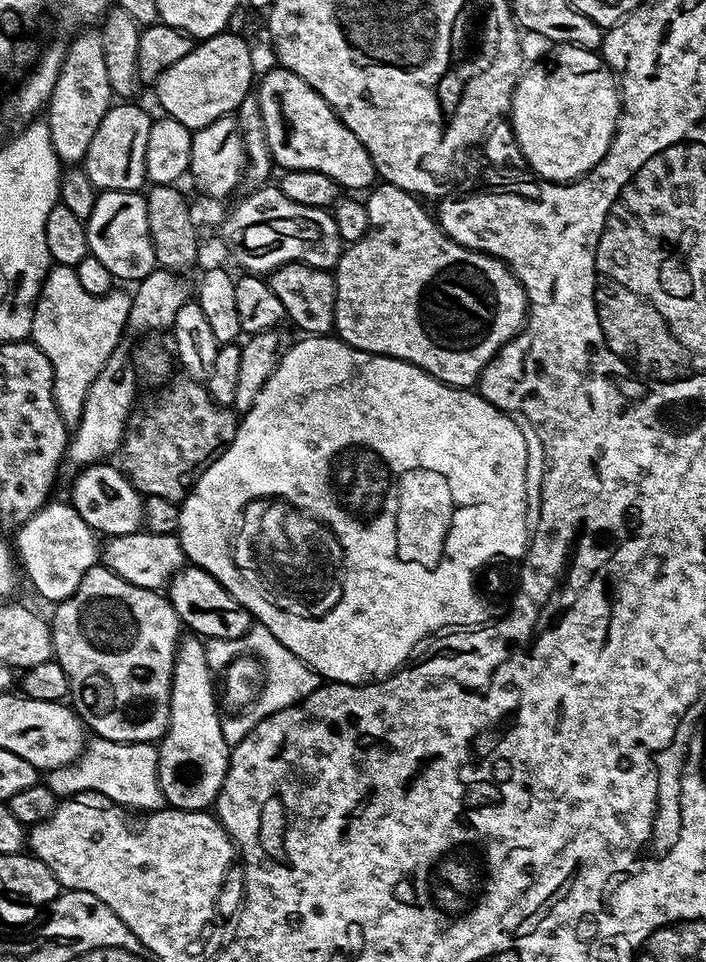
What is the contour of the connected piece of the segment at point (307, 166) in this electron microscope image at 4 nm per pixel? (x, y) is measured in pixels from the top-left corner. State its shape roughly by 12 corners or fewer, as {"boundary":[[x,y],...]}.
{"boundary":[[273,66],[254,99],[284,170],[377,183],[366,146],[298,74]]}

